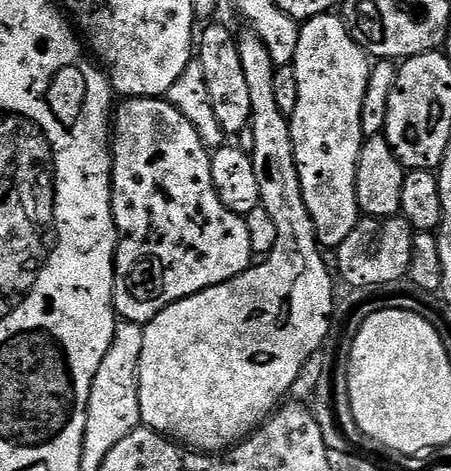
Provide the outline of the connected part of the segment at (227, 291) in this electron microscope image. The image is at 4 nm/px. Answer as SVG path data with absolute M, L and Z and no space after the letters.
M245 29L241 35L238 35L236 44L238 45L238 57L242 57L242 73L246 76L247 82L246 90L250 93L250 117L252 118L250 126L255 140L254 149L250 154L254 161L254 173L258 177L260 206L264 207L266 213L270 213L271 219L274 220L274 226L278 229L278 241L267 257L261 258L259 262L243 271L238 277L214 285L205 291L199 291L197 295L179 299L177 303L171 303L166 309L162 309L162 313L158 313L148 323L143 324L144 336L142 337L142 357L140 358L141 424L151 431L158 432L159 435L167 435L169 439L200 453L223 453L235 447L236 444L243 443L273 411L281 406L282 400L291 392L294 381L298 381L298 373L302 373L302 365L306 365L306 361L310 361L310 357L317 354L327 344L334 330L332 310L336 307L336 295L332 292L333 272L330 270L329 260L328 263L324 260L325 252L316 239L314 223L306 209L306 201L302 197L302 185L294 161L292 125L289 116L284 115L282 109L278 109L278 100L274 97L274 77L276 76L277 65L272 59L270 49L253 30Z

